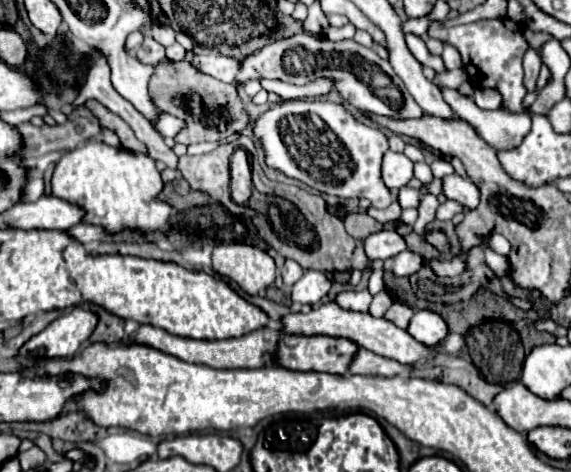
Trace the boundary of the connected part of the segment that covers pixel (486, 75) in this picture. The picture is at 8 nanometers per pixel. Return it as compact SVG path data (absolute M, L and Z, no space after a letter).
M508 17L498 19L482 19L468 25L456 25L456 27L440 27L440 23L432 23L428 29L430 37L436 37L444 43L454 45L462 55L462 67L472 79L472 83L480 87L494 87L502 93L504 101L502 107L508 111L522 111L522 99L526 95L524 83L522 83L522 57L528 49L528 43L524 39L522 23L516 23Z

